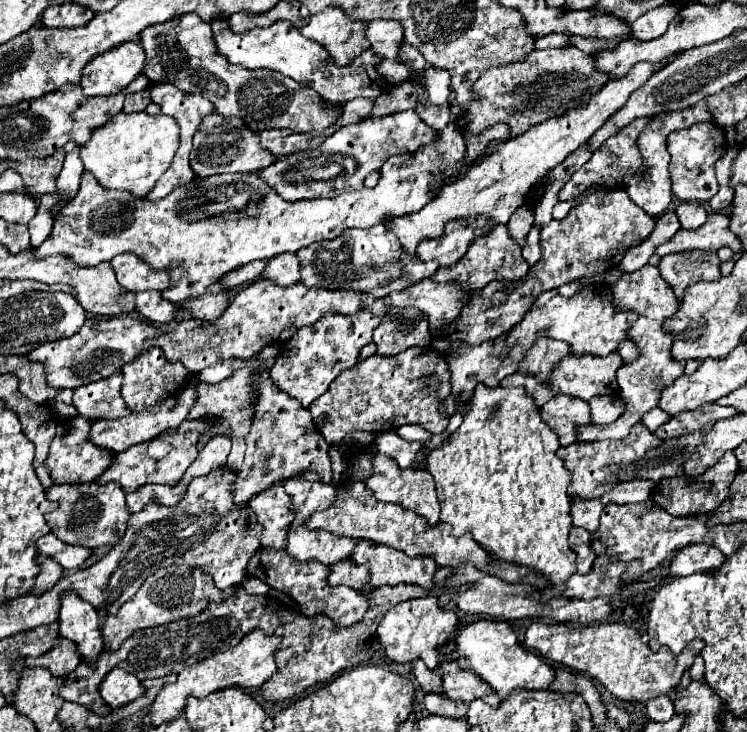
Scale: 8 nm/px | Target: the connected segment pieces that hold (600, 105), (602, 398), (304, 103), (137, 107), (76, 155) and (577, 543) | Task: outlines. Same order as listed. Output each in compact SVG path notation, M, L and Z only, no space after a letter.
M678 53L666 57L666 61L658 61L658 63L638 63L622 79L608 81L582 107L574 107L562 115L554 115L554 117L530 127L528 131L516 135L514 139L498 145L498 149L492 155L474 163L460 179L446 183L446 187L438 193L438 197L434 197L426 207L422 207L416 213L410 213L410 215L394 217L388 225L388 231L396 233L396 237L400 239L400 243L404 245L406 251L414 253L416 245L422 239L440 237L444 225L452 219L468 219L468 217L488 215L488 217L496 219L498 223L506 225L510 215L524 203L524 197L534 181L538 181L548 171L558 167L558 163L562 163L572 151L576 151L580 145L584 145L618 109L624 107L624 103L628 101L632 91L642 87L650 79L650 75L654 75L654 71L660 71L662 67L666 67L666 63L670 63L676 57L678 57Z
M598 395L590 399L590 407L592 407L592 421L598 425L614 423L614 419L618 419L622 411L626 411L626 403L622 403L620 397L610 395Z
M178 15L170 23L146 27L140 33L140 45L146 51L146 77L154 83L174 83L186 93L204 95L220 115L236 115L252 131L264 131L270 121L278 129L294 129L302 133L320 133L334 125L340 109L326 109L324 99L310 87L284 77L270 69L248 71L228 63L216 53L212 31L198 15Z
M144 89L144 91L140 91L140 93L130 93L130 95L126 97L126 101L124 101L124 113L144 111L150 101L152 101L152 99L150 99L148 89Z
M76 147L74 151L70 151L66 155L66 161L64 161L64 169L60 173L60 187L62 187L62 193L70 193L70 195L76 195L78 193L78 183L80 183L80 175L84 171L84 165L82 165L82 159L80 159L80 147Z
M572 527L572 531L570 531L570 547L578 555L578 573L586 575L594 565L592 557L596 559L594 551L590 549L590 533L586 533L584 529Z

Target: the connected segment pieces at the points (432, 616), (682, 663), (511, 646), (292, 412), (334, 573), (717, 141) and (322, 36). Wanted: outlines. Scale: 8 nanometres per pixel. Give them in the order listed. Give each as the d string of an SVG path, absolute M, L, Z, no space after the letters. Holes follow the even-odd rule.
M422 597L398 603L392 607L386 617L380 621L376 637L380 645L384 647L384 653L394 663L410 663L414 659L422 659L426 667L438 669L440 663L444 663L446 655L450 655L450 647L446 647L450 641L454 641L454 631L458 627L458 617L454 611L446 611L438 607L436 597ZM440 647L446 647L442 653Z
M532 623L526 631L524 643L526 647L540 651L542 657L552 659L554 663L560 663L576 673L590 675L592 679L600 681L614 697L628 703L646 703L660 695L668 695L680 685L682 675L692 667L702 647L706 647L704 641L696 639L678 657L666 647L662 647L658 653L652 653L650 647L642 643L640 633L624 623L608 623L582 629L572 629L564 623Z
M482 619L462 627L456 635L456 653L462 653L472 671L478 673L486 683L490 683L502 699L506 699L506 695L510 695L510 691L514 689L548 689L554 681L554 667L550 667L542 657L522 647L518 643L516 633L506 621Z
M268 371L256 375L256 391L258 399L254 403L254 423L250 433L246 435L246 459L240 469L236 469L236 483L234 483L234 505L246 507L248 499L264 491L266 487L274 485L280 479L292 479L298 477L298 471L312 469L320 473L324 479L322 483L332 483L332 469L330 469L330 457L328 449L330 445L318 435L318 429L314 427L312 415L308 409L300 407L296 399L282 393L274 383L270 381Z
M340 561L330 565L330 585L346 585L350 589L356 589L362 593L362 589L370 583L370 575L366 571L366 565L356 565L354 561Z
M696 123L688 129L680 129L670 133L668 137L668 153L672 155L670 161L670 179L672 179L672 193L682 201L710 201L714 193L718 193L714 165L724 155L728 143L724 137L722 127L714 127L714 123Z
M326 7L312 15L310 23L300 31L304 37L318 41L340 67L348 65L370 47L370 41L366 39L366 23L350 19L350 15L338 7Z

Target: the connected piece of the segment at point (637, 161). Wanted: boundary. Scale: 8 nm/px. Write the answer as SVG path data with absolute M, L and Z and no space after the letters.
M634 119L628 127L624 127L618 135L614 135L614 137L610 137L592 157L590 157L590 161L586 163L586 165L582 165L582 169L580 171L576 171L572 177L570 177L570 181L562 187L562 191L560 191L560 201L574 201L574 199L578 199L578 195L582 195L592 183L596 183L596 185L602 185L602 187L606 187L606 189L624 189L626 185L628 185L628 181L630 181L630 177L634 175L634 171L642 165L642 155L640 155L640 151L638 151L638 147L636 147L636 139L638 139L638 135L640 135L640 131L646 127L650 123L650 119Z

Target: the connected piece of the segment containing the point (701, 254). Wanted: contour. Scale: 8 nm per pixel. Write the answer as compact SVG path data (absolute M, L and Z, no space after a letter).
M680 251L660 259L660 277L674 289L674 295L682 299L684 289L698 281L714 281L720 277L718 255L714 251Z

